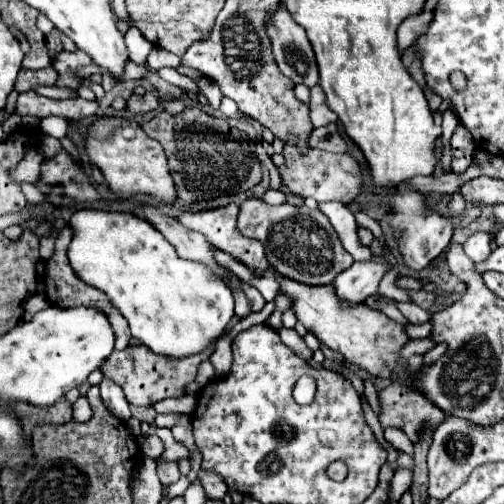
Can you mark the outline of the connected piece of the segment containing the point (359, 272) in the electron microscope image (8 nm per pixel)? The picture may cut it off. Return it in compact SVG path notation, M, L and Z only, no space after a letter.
M378 257L368 263L354 263L350 269L342 271L334 279L336 295L342 303L348 305L360 305L374 293L378 293L378 283L384 277L386 263Z

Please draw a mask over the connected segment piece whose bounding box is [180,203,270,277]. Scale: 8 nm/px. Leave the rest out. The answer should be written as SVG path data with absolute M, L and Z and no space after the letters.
M230 203L230 205L226 205L226 207L212 209L212 211L184 213L184 215L180 215L180 223L182 223L186 229L192 229L192 231L202 233L216 249L232 255L234 259L238 259L240 263L244 263L256 277L262 277L262 275L270 269L270 265L268 265L268 261L266 261L266 255L264 255L264 249L262 249L262 245L258 245L258 241L250 241L248 237L244 239L242 233L238 233L236 217L238 217L238 205L236 205L236 203Z

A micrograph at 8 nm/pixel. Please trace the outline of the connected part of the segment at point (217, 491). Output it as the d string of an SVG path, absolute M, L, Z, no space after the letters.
M200 469L198 471L198 479L200 479L200 483L202 483L208 499L222 499L226 495L226 491L228 491L226 483L222 481L222 477L218 477L218 473Z

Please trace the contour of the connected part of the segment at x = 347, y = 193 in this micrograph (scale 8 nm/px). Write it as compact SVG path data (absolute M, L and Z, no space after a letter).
M284 145L282 155L286 159L286 163L278 167L278 171L282 173L282 181L294 195L300 195L302 199L312 197L316 201L342 201L348 205L360 193L362 187L360 165L346 153L334 155L328 151L310 149L306 157L298 157L298 149L294 149L294 145Z

